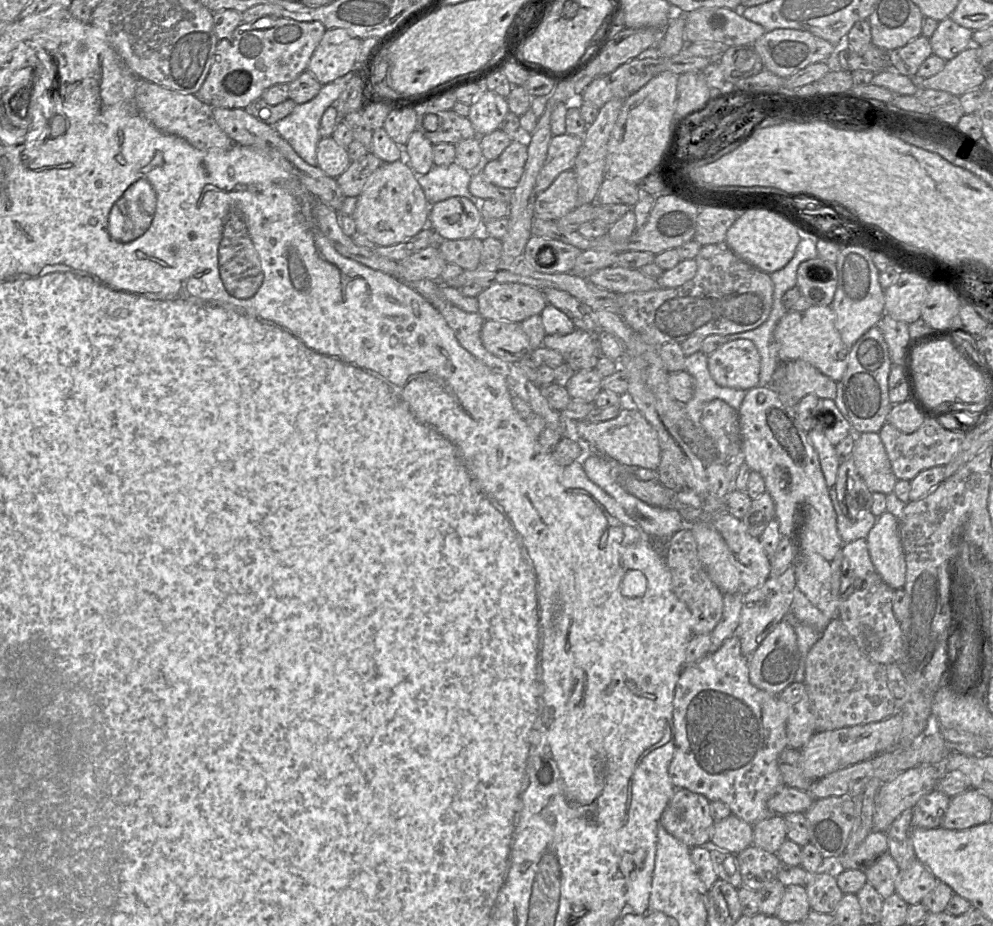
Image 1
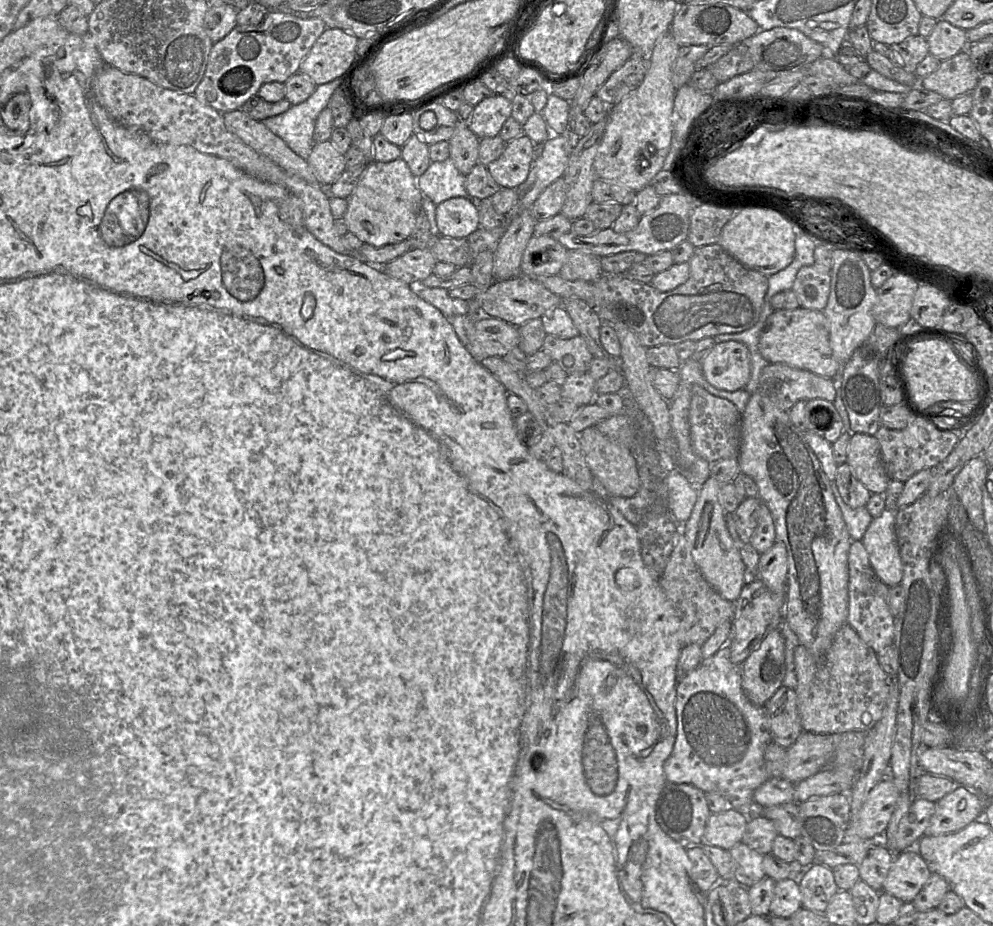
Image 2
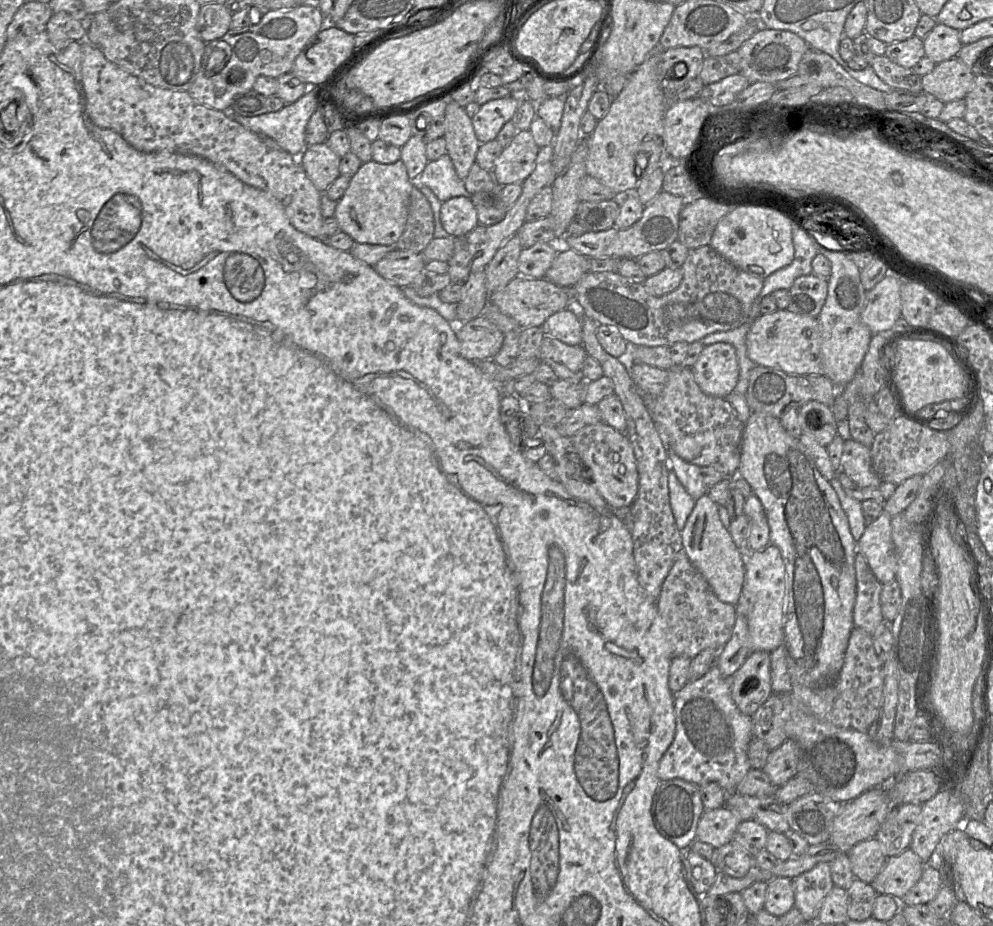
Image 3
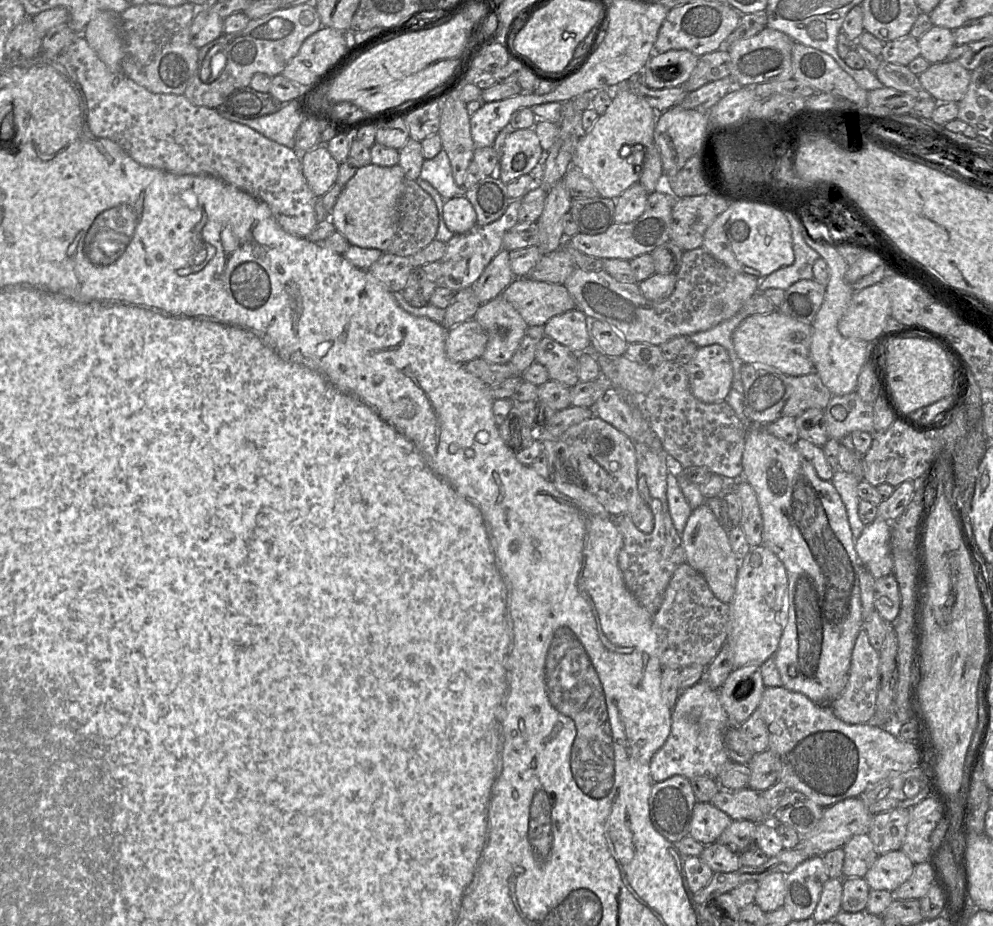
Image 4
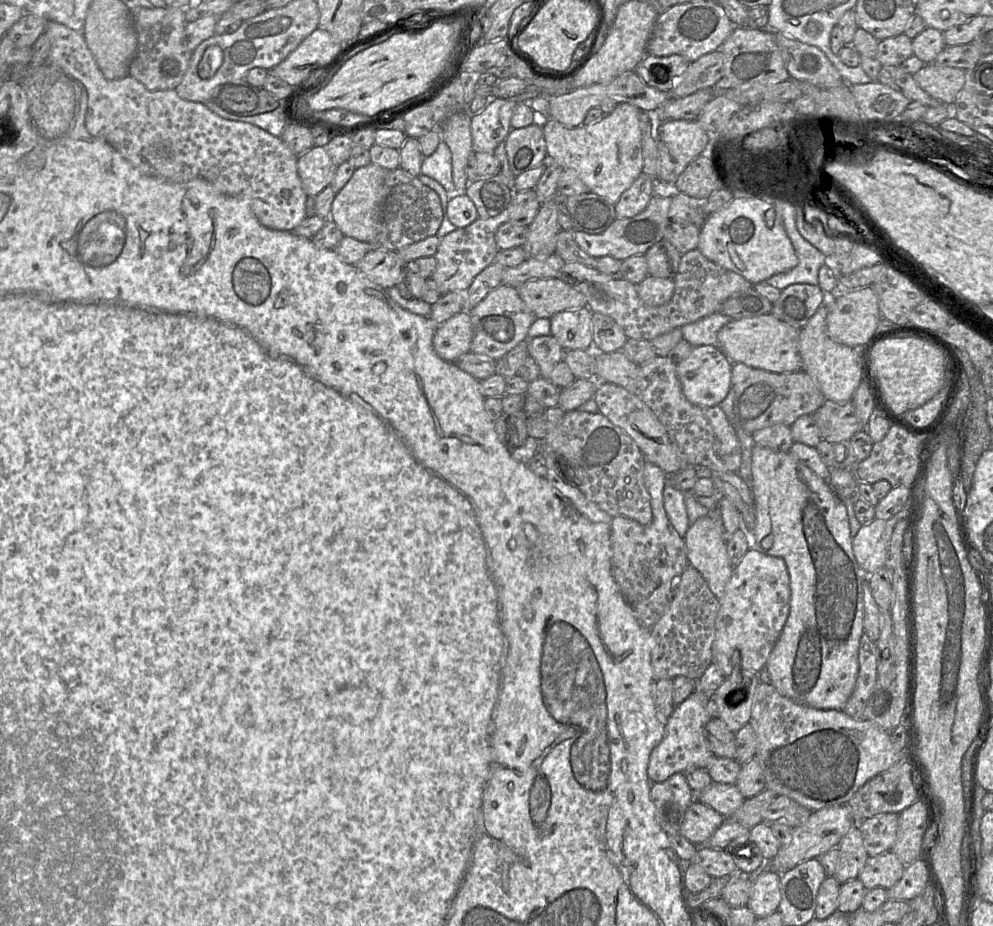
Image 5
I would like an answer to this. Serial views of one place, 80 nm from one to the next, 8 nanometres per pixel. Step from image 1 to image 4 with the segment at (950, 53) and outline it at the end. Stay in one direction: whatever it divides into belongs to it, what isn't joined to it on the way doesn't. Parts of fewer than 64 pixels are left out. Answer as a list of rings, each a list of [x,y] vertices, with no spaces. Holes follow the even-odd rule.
[[[933,26],[919,39],[918,44],[921,56],[930,64],[945,61],[956,45],[953,31],[948,28]]]

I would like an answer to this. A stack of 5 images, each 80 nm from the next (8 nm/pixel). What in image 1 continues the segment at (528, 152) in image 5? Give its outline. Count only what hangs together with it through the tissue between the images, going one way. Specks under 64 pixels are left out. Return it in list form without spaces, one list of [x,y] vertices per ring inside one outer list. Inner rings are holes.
[[[520,136],[497,159],[484,161],[481,172],[490,183],[514,190],[522,177],[526,160],[527,138]]]

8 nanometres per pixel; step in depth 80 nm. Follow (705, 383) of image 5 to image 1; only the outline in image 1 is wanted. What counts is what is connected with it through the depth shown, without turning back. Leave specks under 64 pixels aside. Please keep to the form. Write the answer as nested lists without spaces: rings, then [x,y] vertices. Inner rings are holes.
[[[750,340],[728,341],[708,355],[708,370],[722,387],[749,390],[759,385],[760,355]]]

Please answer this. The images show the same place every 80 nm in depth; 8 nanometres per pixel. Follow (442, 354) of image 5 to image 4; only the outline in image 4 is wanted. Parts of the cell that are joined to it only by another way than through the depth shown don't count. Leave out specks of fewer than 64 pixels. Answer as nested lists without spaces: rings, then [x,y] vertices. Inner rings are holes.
[[[474,319],[448,329],[445,350],[454,362],[465,364],[481,358],[488,342],[488,334]]]

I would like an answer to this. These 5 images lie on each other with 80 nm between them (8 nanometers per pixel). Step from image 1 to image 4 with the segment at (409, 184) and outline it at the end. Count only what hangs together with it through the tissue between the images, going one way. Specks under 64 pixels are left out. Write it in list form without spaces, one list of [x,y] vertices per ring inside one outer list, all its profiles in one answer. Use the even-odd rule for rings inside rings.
[[[370,163],[359,167],[343,186],[330,212],[330,220],[336,231],[341,233],[351,245],[376,248],[386,253],[396,232],[397,199],[404,179],[404,171],[399,164],[382,167]]]

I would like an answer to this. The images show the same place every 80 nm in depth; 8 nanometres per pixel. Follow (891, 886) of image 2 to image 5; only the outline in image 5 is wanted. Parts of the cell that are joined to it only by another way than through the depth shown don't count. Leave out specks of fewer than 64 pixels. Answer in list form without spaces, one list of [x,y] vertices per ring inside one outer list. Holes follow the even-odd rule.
[[[893,852],[869,856],[858,878],[865,888],[889,889],[902,877],[906,865]]]

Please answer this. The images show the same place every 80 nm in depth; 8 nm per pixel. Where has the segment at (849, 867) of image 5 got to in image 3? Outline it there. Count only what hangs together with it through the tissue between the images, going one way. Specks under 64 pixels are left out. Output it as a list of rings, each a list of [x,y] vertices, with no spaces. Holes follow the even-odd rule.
[[[875,837],[858,842],[847,854],[854,878],[869,884],[884,868],[888,858]]]

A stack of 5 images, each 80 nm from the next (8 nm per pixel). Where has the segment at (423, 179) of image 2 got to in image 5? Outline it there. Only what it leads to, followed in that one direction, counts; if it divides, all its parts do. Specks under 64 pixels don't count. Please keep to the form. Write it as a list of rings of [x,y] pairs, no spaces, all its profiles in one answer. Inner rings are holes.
[[[441,140],[434,153],[423,158],[420,173],[439,182],[452,195],[457,191],[452,181],[451,163],[451,151],[448,145]]]

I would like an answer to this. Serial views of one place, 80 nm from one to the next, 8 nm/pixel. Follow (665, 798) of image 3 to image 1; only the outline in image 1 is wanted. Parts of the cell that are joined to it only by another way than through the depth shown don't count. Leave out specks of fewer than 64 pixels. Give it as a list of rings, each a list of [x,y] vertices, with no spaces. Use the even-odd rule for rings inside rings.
[[[675,788],[661,818],[664,829],[689,848],[711,846],[714,819],[710,801],[703,795]]]

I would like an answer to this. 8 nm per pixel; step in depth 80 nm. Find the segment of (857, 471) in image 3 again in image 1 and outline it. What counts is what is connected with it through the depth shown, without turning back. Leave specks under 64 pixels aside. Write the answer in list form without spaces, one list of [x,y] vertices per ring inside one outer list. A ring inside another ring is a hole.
[[[878,433],[856,434],[850,457],[872,493],[880,492],[888,495],[893,492],[898,479],[892,471],[886,449]]]

